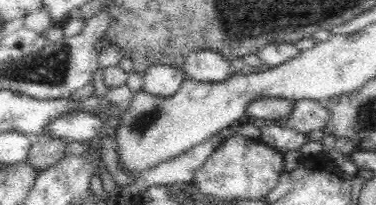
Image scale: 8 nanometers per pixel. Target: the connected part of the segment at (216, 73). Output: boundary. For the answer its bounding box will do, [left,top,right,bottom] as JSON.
[182,49,232,82]

